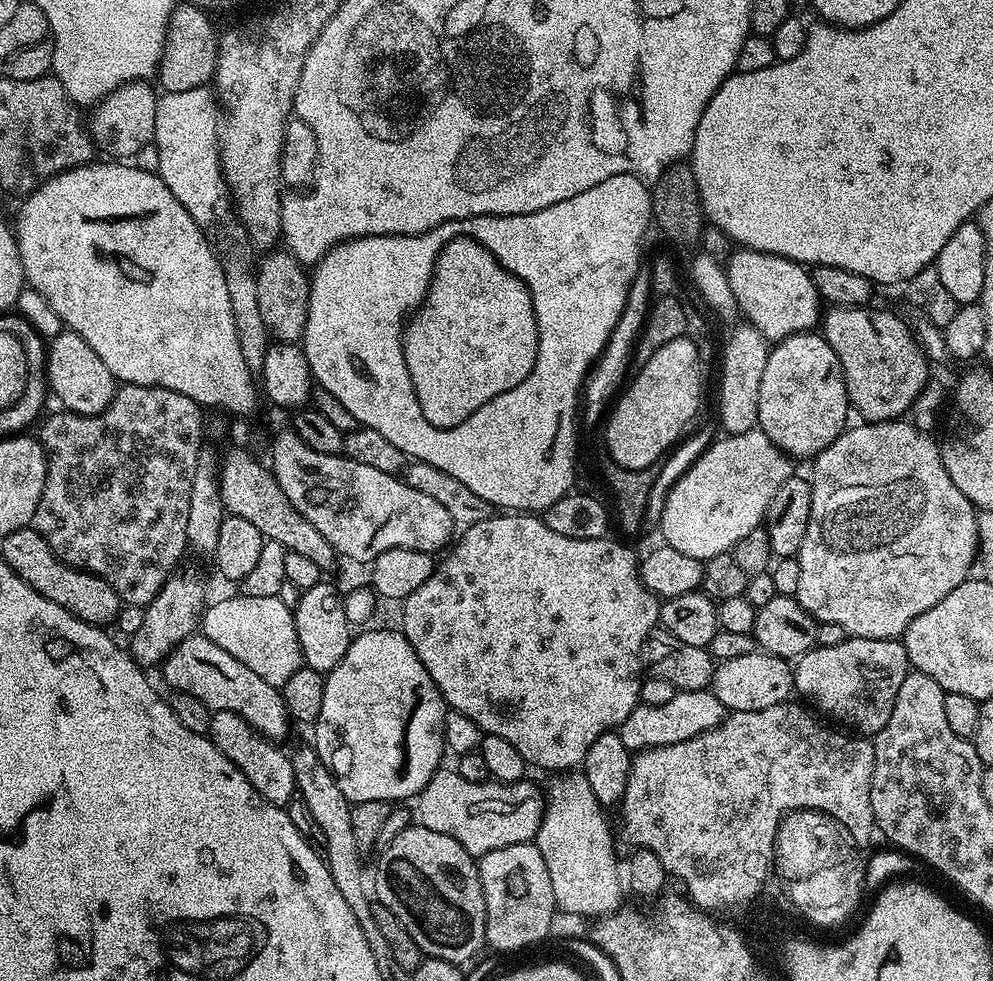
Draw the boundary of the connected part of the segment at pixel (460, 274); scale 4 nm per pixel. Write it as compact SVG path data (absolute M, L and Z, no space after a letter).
M464 236L450 242L438 254L428 293L404 326L404 357L410 382L426 414L436 428L456 428L498 394L514 390L534 370L538 354L538 322L528 288L510 274L488 250Z

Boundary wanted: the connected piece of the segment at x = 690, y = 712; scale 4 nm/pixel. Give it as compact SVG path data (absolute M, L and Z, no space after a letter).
M708 688L690 690L689 692L676 691L674 698L663 706L646 706L639 703L625 718L618 729L626 750L632 753L645 752L647 748L660 746L674 746L678 742L686 742L698 734L706 734L706 730L714 730L724 721L726 709L722 702Z

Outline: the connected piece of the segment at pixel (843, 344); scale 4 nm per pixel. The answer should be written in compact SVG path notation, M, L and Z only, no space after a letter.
M833 305L821 317L820 332L841 364L851 407L855 411L857 409L860 418L867 423L880 423L903 417L906 414L904 412L915 405L917 398L930 382L928 377L930 362L913 329L911 332L907 324L894 313L872 307L850 308Z

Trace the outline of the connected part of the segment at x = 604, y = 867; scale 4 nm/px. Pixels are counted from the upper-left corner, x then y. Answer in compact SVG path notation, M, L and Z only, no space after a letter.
M564 774L553 780L556 781L546 788L544 817L534 843L546 862L546 870L550 870L550 886L554 886L556 907L561 913L569 912L572 916L609 916L621 907L624 888L620 885L622 868L616 865L616 848L612 845L612 832L604 817L607 816L605 809L594 798L594 790L590 790L590 782L586 782L583 774Z

